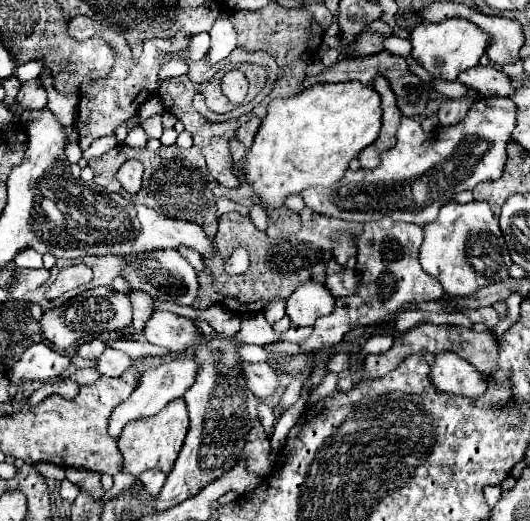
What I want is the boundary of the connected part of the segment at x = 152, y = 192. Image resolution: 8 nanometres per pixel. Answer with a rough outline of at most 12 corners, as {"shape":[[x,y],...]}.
{"shape":[[197,146],[129,148],[89,160],[109,190],[127,158],[145,166],[137,204],[217,232],[217,198],[257,202],[209,176]]}

